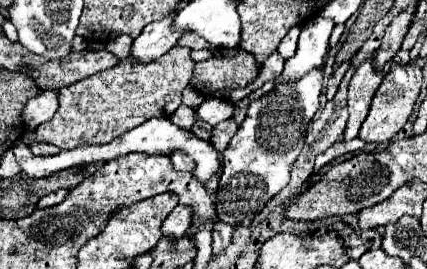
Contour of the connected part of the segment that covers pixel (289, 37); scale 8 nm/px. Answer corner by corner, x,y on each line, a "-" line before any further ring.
301,25
293,27
293,29
283,37
283,41
281,41
279,49
277,49
283,57
291,59
291,57
295,55
295,51
297,51
297,39
299,39
299,33
301,33

